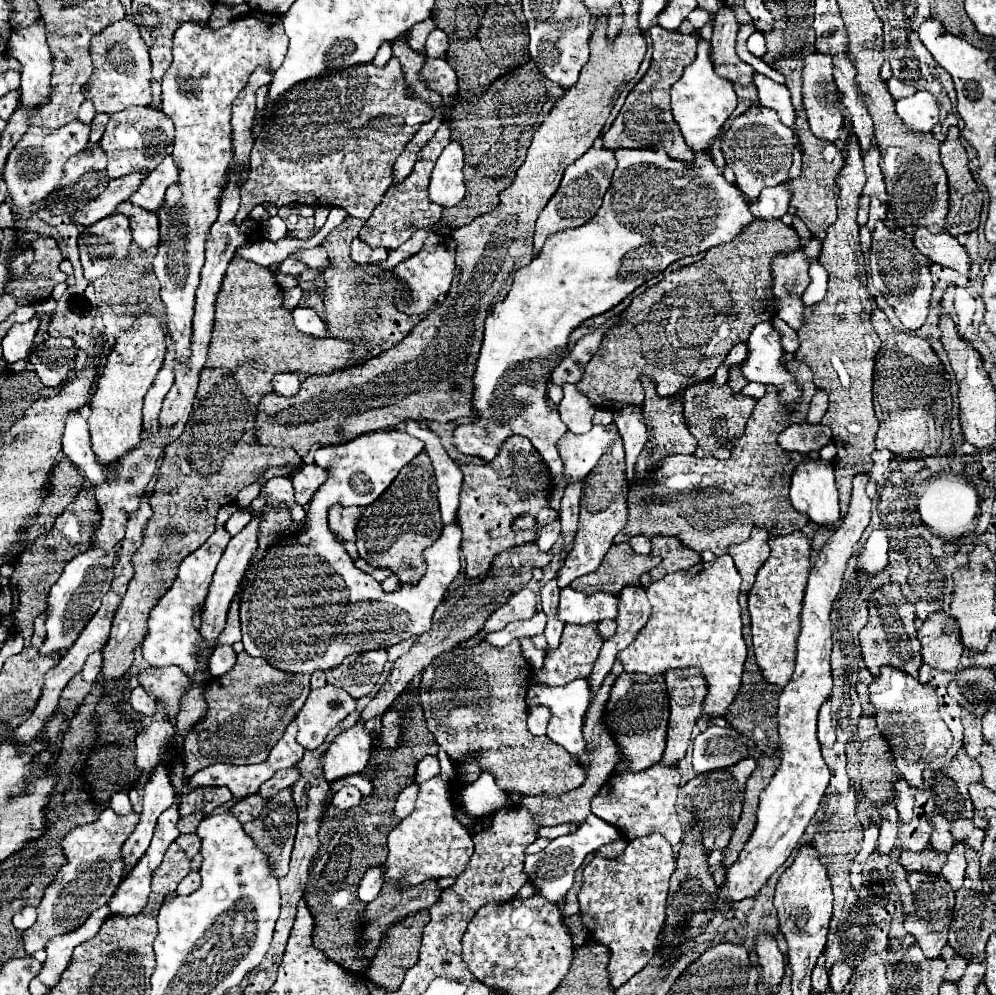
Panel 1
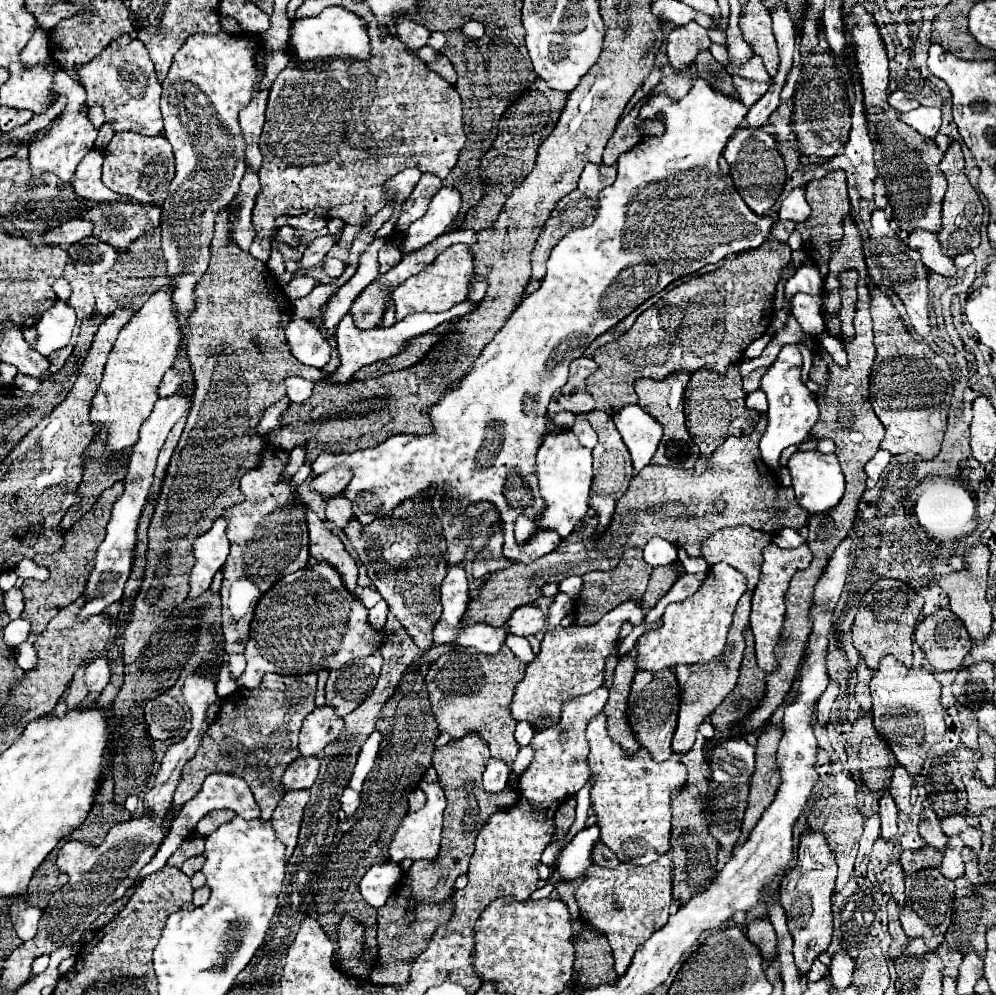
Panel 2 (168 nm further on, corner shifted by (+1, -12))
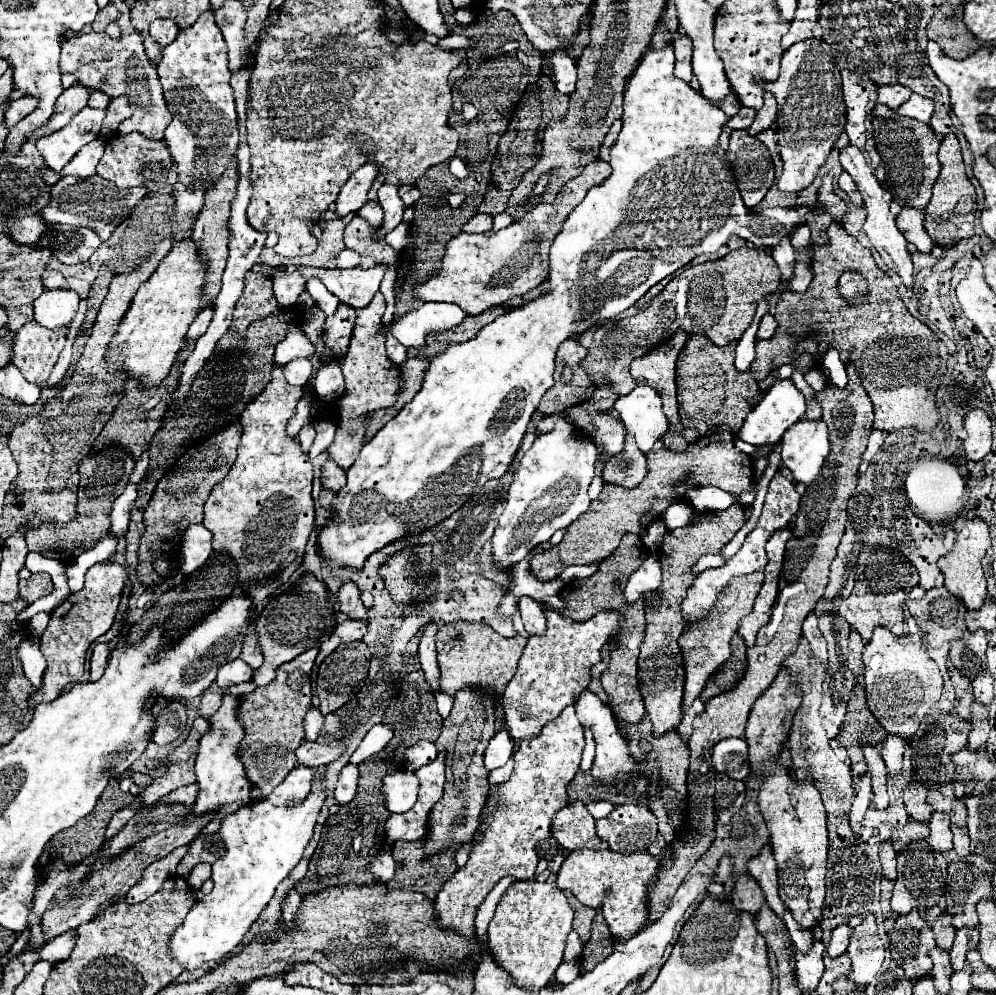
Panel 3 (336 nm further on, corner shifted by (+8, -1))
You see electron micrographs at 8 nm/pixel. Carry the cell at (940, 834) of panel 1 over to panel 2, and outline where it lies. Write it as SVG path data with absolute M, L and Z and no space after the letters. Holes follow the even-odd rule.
M930 808L922 810L920 824L918 824L918 832L920 832L920 836L926 840L928 846L932 846L932 848L936 848L936 850L940 850L940 852L946 848L948 838L946 838L944 832L940 830L940 822L938 822L934 810L930 810Z

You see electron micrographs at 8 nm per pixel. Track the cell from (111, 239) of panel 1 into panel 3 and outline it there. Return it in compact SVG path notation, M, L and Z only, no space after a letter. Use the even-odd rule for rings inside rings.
M49 225L37 243L37 247L49 249L53 257L65 265L87 261L99 245L101 239L95 231L71 225Z

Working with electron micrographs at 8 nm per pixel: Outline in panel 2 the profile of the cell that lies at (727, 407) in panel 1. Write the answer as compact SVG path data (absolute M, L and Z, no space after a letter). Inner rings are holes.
M732 364L726 376L718 376L710 370L692 374L684 394L684 414L688 432L698 444L702 458L710 458L712 452L730 436L750 436L760 420L760 412L746 406L746 394L742 390L738 364Z

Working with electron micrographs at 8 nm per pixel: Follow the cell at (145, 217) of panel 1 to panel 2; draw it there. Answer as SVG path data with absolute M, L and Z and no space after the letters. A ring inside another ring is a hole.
M106 202L88 206L82 218L94 222L94 236L116 250L130 246L136 238L152 234L160 226L160 206L140 202Z

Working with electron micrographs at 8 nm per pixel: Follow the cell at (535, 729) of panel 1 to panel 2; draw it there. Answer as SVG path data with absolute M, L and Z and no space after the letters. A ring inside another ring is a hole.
M532 746L520 748L520 752L518 752L516 760L514 760L514 772L516 772L516 774L522 774L532 760L534 760L534 748L532 748Z

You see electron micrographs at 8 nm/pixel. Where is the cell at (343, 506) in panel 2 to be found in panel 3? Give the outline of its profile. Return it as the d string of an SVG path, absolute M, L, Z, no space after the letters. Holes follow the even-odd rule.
M327 459L321 467L321 483L331 491L339 491L345 485L345 471L333 459Z

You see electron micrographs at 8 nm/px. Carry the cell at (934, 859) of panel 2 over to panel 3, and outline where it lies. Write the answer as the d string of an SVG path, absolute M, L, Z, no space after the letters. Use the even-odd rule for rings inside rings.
M909 821L905 827L893 829L891 841L893 841L895 851L899 851L899 849L903 849L905 845L909 845L909 843L913 843L913 841L919 841L919 839L923 839L923 837L929 835L929 829L927 829L927 827L913 827L913 825L915 825L915 821Z

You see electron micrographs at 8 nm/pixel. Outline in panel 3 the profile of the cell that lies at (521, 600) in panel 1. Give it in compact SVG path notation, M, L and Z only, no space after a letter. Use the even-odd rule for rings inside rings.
M523 597L519 601L519 613L523 617L523 625L529 635L543 635L543 631L547 629L547 619L543 607L535 599Z

